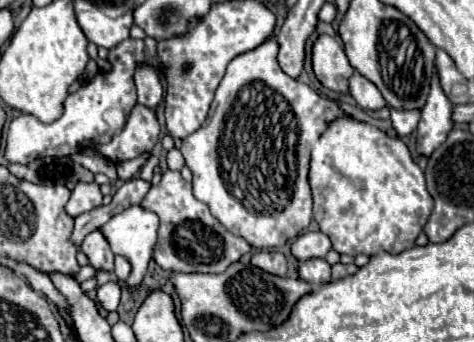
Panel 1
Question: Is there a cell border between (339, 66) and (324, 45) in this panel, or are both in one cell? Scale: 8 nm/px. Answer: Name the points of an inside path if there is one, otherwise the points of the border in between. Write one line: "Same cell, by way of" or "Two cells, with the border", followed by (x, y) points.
Same cell, by way of (340, 54)

